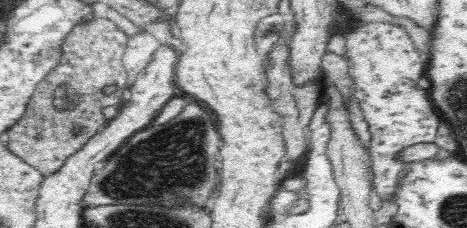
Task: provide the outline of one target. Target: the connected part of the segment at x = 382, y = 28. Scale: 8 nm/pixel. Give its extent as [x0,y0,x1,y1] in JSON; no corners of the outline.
[344,21,439,199]

